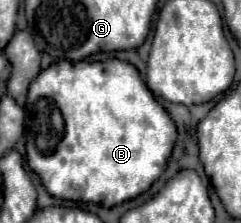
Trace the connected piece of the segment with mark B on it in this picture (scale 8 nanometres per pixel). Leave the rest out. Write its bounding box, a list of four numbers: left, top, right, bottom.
[25,58,177,206]

